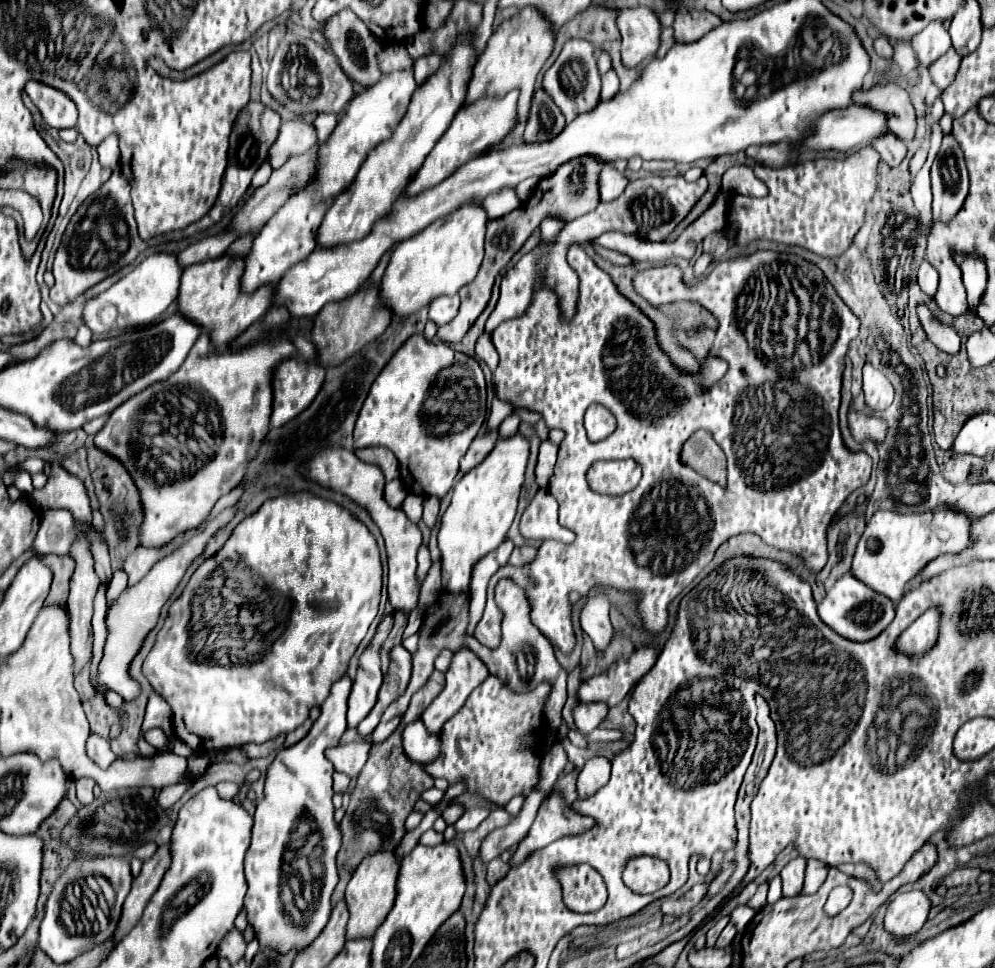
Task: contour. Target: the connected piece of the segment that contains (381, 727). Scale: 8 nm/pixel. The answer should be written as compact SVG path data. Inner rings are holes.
M397 717L395 721L389 721L389 723L379 723L379 725L377 725L377 729L371 733L371 741L373 741L373 743L385 741L385 739L387 739L395 729L397 729L399 721L401 721L401 717Z

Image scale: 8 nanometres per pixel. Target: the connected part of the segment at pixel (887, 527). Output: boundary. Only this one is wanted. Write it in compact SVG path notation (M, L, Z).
M951 505L937 507L935 511L929 511L929 515L899 515L891 511L877 511L869 519L857 543L851 571L859 581L887 595L893 603L899 603L909 579L913 579L929 561L939 555L961 553L975 543L971 537L971 525L973 519L963 511L955 511Z

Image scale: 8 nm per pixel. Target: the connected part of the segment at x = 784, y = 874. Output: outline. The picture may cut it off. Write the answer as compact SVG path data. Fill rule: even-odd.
M797 857L787 867L783 867L783 871L781 871L783 897L797 897L801 893L803 877L805 877L805 865L807 865L807 861L803 857Z

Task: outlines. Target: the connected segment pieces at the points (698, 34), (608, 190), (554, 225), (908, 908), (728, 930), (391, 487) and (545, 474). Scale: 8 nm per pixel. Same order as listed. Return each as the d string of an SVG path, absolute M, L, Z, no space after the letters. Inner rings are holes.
M693 11L693 13L677 13L675 15L675 41L677 43L693 43L715 29L721 19L709 11Z
M609 165L601 169L599 173L599 201L601 203L607 203L619 197L625 187L627 187L627 179L623 177L623 173L615 171Z
M547 217L547 219L543 219L541 221L541 233L559 233L561 229L563 229L563 221L561 219L557 219L557 217Z
M909 891L895 897L887 907L885 927L895 937L907 937L917 933L929 917L931 901L923 891Z
M729 923L729 925L721 931L721 935L719 935L719 939L717 939L715 947L717 947L717 949L727 947L727 945L733 941L733 937L735 937L735 925L733 925L733 923Z
M393 479L385 485L385 499L391 507L401 507L405 497L407 497L407 491L405 491L401 479Z
M543 441L541 449L539 449L539 461L537 461L537 485L539 487L547 487L551 473L553 473L555 463L557 461L558 446L551 441Z

